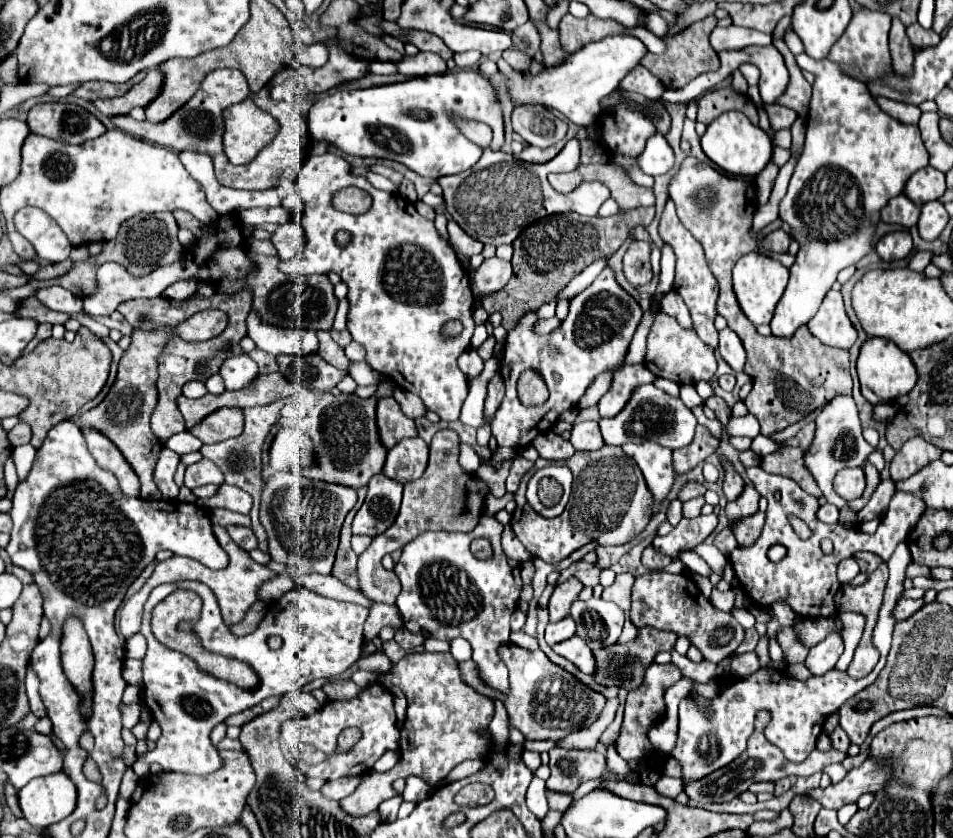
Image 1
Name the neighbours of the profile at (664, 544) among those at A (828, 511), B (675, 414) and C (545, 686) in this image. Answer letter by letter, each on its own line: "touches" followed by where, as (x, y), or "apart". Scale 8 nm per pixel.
A: apart
B: apart
C: apart

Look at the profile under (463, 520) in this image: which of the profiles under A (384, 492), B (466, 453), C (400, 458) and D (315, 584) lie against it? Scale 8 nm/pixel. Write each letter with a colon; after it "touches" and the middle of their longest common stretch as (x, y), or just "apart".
A: touches (396, 515)
B: touches (465, 470)
C: touches (424, 469)
D: touches (364, 595)

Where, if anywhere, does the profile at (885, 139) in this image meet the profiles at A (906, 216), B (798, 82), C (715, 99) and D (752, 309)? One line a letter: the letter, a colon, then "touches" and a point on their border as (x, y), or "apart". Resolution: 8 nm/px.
A: touches (886, 204)
B: touches (810, 101)
C: apart
D: touches (781, 296)

